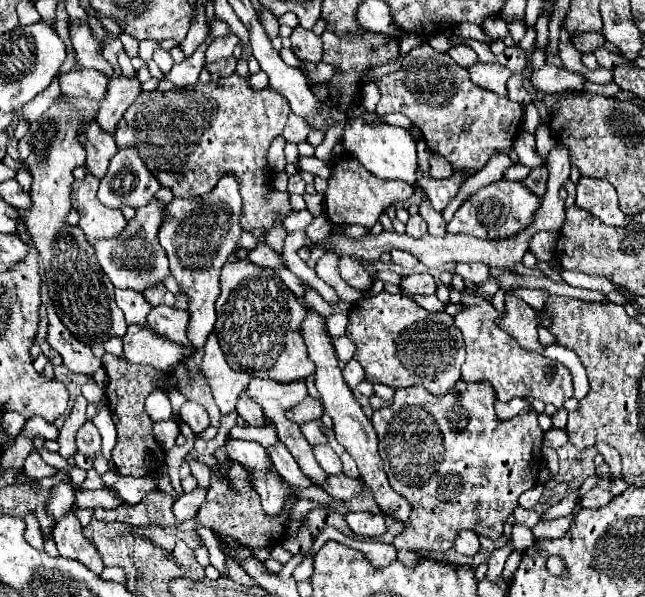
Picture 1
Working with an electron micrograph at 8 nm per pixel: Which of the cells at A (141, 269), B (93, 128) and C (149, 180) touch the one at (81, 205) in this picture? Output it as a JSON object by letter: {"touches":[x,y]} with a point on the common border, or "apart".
{"A":{"touches":[112,237]},"B":{"touches":[93,175]},"C":{"touches":[100,200]}}

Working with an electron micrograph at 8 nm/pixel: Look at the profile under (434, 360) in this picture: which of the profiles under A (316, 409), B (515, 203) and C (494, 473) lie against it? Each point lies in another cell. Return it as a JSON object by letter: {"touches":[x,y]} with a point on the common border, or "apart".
{"A":"apart","B":"apart","C":{"touches":[428,389]}}

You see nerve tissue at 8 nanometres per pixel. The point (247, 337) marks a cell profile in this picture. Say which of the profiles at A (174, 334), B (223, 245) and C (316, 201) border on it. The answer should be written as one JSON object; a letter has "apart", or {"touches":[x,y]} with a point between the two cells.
{"A":"apart","B":{"touches":[220,293]},"C":"apart"}

